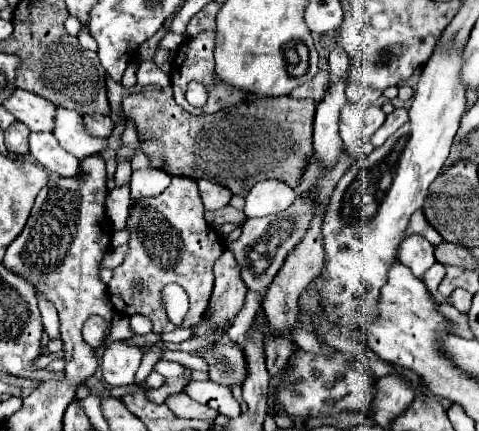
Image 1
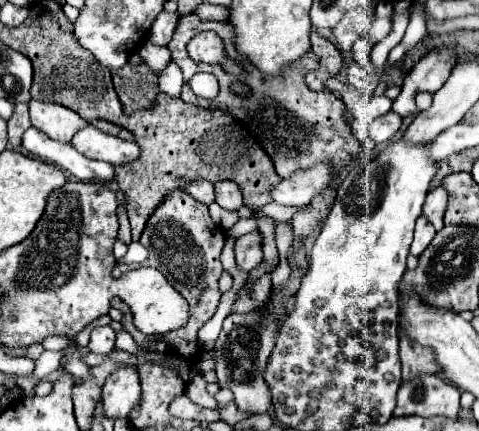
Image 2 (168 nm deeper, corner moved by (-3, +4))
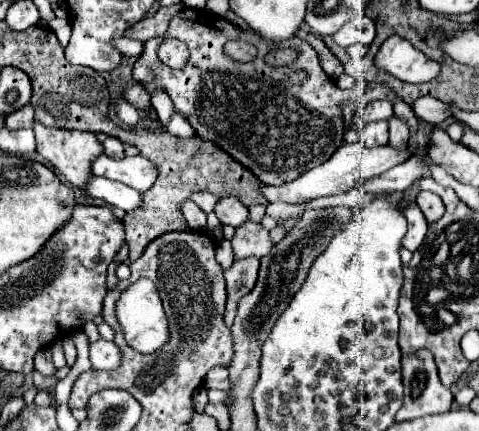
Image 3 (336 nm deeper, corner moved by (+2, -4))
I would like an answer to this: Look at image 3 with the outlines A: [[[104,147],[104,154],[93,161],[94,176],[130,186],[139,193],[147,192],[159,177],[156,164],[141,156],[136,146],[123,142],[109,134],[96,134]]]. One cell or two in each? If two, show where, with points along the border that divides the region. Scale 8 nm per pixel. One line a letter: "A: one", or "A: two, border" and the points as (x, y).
A: two, border (139, 152), (137, 155), (125, 156), (123, 158), (113, 158), (104, 154)

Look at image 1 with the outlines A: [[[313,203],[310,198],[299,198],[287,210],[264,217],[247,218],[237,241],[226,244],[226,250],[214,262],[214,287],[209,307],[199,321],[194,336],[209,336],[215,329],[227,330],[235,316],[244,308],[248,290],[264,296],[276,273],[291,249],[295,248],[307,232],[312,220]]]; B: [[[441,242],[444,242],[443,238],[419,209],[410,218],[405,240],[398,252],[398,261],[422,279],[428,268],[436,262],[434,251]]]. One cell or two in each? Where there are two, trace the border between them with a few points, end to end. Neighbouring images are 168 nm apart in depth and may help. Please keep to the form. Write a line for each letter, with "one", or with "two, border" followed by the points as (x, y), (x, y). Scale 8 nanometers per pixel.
A: two, border (226, 249), (233, 253), (239, 266), (242, 281), (248, 289)
B: two, border (406, 237), (411, 232), (418, 232), (435, 246)

